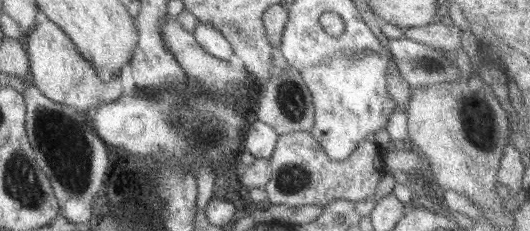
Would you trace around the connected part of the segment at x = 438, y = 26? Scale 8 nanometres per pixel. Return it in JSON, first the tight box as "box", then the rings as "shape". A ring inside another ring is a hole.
{"box":[402,22,462,52],"shape":[[[441,22],[419,28],[406,28],[402,31],[402,36],[434,47],[434,49],[449,52],[456,52],[460,49],[460,42],[462,42],[462,31],[459,28],[453,24],[446,26]]]}

